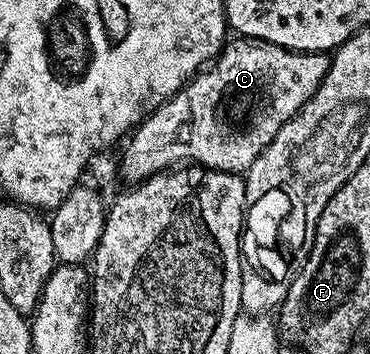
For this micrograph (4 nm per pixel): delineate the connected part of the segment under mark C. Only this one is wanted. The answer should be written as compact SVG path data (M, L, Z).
M231 38L209 66L134 128L125 140L122 157L117 160L117 174L126 185L133 185L143 183L159 171L171 170L175 165L190 164L245 173L263 149L272 145L272 137L276 137L282 126L310 100L329 68L330 55L320 51L289 51L268 41Z

